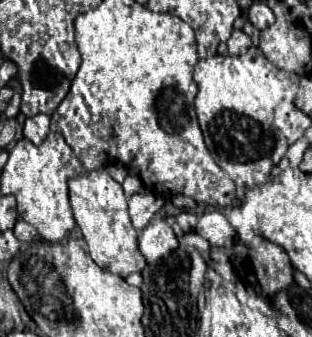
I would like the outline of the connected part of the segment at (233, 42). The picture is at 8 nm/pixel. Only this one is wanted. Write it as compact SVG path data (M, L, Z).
M233 31L225 45L227 45L229 55L241 55L249 49L249 37L243 31Z

